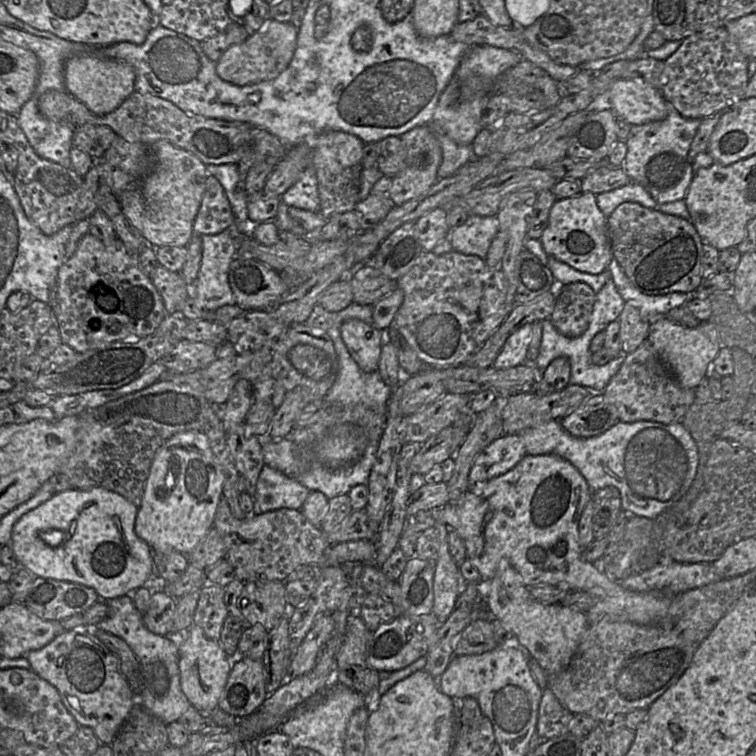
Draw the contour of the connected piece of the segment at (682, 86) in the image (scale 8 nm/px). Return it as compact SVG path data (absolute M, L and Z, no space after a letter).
M725 26L707 29L683 39L678 49L664 61L660 91L685 118L703 119L715 112L725 113L736 107L741 99L746 98L744 94L749 81L748 64L749 59L740 51Z

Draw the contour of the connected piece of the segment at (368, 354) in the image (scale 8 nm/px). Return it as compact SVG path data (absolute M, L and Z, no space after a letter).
M350 319L340 327L341 338L359 368L366 372L378 370L385 332L359 319Z

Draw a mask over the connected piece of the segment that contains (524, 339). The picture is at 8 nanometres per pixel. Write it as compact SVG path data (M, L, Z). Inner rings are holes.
M526 323L511 333L493 362L495 369L507 369L522 365L532 339L532 323Z

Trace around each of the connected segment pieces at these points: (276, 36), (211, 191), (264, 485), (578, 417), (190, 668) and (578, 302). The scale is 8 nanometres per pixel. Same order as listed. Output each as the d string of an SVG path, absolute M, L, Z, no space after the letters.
M271 19L262 30L251 33L244 42L227 49L216 62L216 72L221 79L239 86L273 79L291 62L297 34L298 29L290 21L278 22Z
M212 174L206 179L205 192L193 225L194 235L213 235L233 227L235 217L226 192Z
M264 464L253 495L254 513L258 515L282 508L300 510L309 492L295 478Z
M603 392L591 394L575 410L560 419L563 429L578 438L598 436L617 422L616 410L605 401Z
M192 624L186 630L186 638L179 645L179 670L181 689L191 706L202 714L209 714L219 708L232 664L233 659L225 653L219 641L207 638L199 626Z
M584 282L557 285L556 302L549 317L555 329L569 338L583 334L589 326L595 295Z

